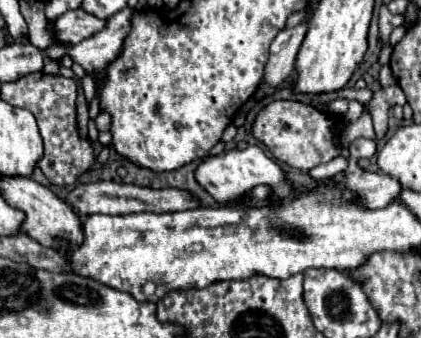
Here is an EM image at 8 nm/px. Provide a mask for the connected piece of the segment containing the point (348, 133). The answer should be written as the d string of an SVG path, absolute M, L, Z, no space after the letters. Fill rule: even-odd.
M362 113L360 119L356 123L350 123L344 131L342 131L342 137L340 137L340 147L346 149L346 145L350 145L354 139L358 137L366 137L366 139L376 139L376 133L374 133L374 127L372 127L372 117L370 113Z

